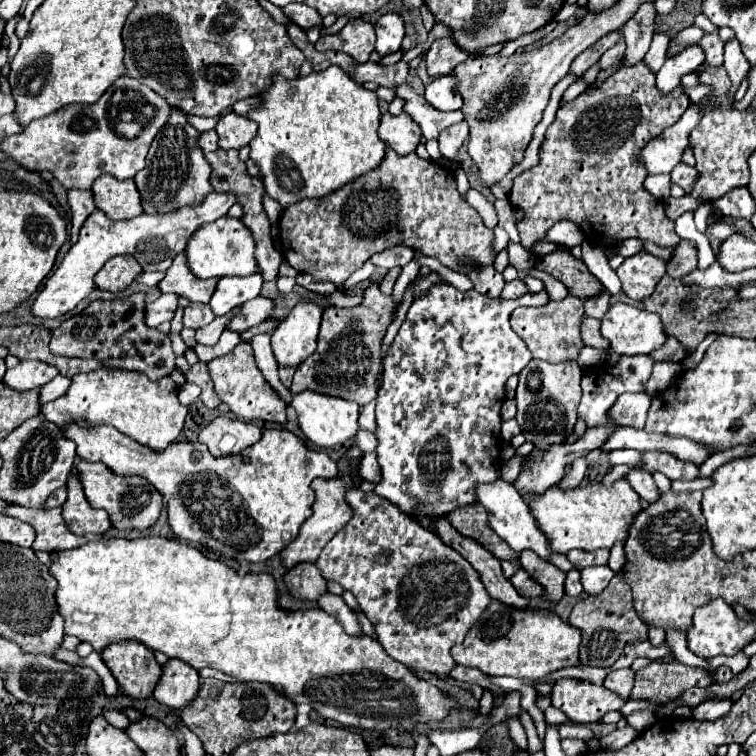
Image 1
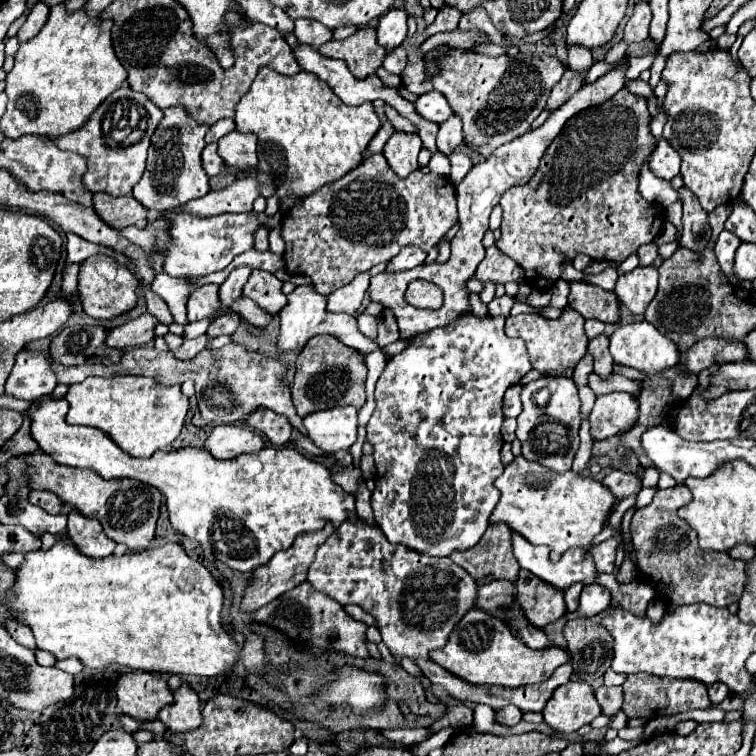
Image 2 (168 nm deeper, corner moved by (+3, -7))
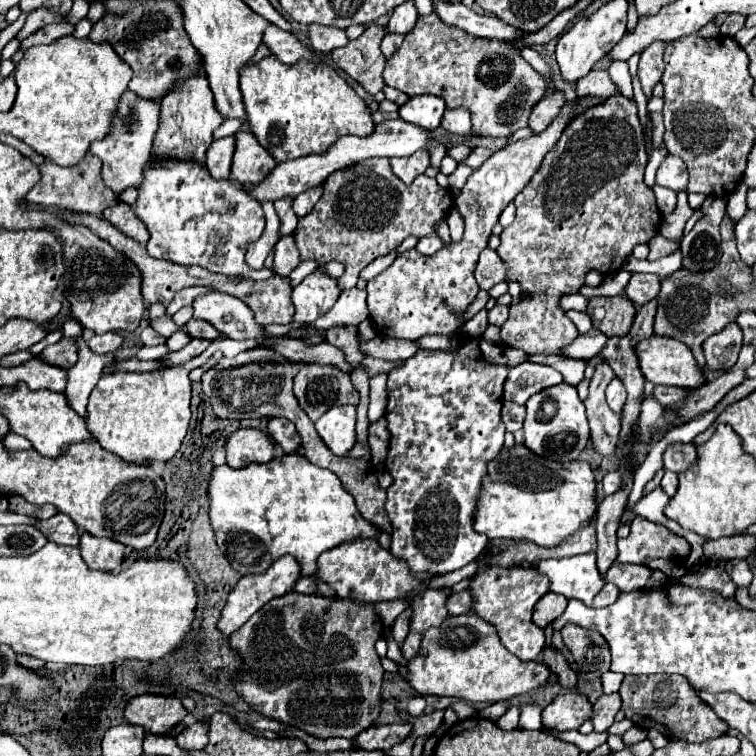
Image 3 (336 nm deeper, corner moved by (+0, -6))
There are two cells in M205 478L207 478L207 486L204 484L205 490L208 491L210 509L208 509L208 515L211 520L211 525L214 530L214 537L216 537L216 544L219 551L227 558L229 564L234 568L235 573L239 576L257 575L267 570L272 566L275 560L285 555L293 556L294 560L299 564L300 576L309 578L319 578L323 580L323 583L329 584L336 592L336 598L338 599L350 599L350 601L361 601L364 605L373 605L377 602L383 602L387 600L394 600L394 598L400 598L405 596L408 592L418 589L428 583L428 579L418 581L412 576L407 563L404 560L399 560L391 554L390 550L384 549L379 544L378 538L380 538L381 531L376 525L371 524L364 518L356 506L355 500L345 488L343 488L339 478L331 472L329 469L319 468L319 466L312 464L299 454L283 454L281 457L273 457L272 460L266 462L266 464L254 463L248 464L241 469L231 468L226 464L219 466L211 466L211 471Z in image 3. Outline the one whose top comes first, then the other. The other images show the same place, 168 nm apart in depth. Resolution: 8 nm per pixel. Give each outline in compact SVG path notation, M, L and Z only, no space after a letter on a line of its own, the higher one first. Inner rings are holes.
M283 454L266 464L248 464L241 469L231 468L227 463L215 465L205 478L204 488L210 503L208 515L217 547L239 576L267 572L275 560L290 555L298 562L301 577L314 578L319 571L318 559L328 550L352 540L380 538L380 529L359 513L353 496L343 488L339 478L331 470L312 464L305 456Z
M374 539L344 542L320 556L318 567L316 578L334 588L336 598L350 599L354 602L361 601L364 605L400 598L400 596L405 596L408 592L426 585L429 581L428 579L418 581L412 576L404 560L395 558L390 550L382 548L379 541Z

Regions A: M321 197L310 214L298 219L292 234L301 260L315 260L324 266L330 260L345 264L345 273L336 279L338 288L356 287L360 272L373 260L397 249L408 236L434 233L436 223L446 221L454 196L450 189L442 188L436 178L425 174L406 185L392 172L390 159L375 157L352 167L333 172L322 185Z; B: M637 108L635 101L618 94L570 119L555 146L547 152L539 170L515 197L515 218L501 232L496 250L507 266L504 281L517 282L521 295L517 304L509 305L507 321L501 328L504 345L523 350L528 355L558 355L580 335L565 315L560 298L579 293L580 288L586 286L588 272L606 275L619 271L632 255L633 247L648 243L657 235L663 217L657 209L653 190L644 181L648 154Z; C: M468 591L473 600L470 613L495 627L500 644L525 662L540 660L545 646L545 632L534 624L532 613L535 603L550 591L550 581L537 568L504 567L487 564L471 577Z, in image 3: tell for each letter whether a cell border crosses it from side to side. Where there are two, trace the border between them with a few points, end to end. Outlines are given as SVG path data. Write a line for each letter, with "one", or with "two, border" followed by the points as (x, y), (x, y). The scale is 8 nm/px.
A: one
B: one
C: one

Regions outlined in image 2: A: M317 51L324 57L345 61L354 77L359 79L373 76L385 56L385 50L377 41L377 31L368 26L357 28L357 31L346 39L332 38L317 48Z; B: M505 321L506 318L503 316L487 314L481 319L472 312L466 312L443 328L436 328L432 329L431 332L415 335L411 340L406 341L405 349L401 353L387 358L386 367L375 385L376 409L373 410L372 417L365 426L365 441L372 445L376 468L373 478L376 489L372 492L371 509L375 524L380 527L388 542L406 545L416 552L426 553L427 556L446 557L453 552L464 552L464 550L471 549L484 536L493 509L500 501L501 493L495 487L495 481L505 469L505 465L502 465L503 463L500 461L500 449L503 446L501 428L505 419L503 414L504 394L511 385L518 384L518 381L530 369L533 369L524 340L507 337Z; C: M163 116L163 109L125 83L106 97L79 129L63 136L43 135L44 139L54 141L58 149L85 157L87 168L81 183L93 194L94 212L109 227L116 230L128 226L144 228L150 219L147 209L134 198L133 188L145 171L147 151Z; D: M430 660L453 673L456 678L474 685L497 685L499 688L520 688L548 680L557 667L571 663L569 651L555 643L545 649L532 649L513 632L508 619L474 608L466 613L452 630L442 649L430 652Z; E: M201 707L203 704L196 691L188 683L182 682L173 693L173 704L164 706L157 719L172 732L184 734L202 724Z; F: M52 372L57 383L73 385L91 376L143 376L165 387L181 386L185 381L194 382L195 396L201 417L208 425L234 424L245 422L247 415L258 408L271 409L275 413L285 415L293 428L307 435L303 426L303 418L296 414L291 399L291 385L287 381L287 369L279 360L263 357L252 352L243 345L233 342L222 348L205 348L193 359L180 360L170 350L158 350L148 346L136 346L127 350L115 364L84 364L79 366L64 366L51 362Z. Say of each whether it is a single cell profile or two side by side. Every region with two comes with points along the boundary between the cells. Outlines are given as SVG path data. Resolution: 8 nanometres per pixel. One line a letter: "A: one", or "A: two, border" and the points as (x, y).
A: one
B: one
C: two, border (92, 193), (94, 191), (104, 191), (114, 196), (132, 194)
D: one
E: one
F: one

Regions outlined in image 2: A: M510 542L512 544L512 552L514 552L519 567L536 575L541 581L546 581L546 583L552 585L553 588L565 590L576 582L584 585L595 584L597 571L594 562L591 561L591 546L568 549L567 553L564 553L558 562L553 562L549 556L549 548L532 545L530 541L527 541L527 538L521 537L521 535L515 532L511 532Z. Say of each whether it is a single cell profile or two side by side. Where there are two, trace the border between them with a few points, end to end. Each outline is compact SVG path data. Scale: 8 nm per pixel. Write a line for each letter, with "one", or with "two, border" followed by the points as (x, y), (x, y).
A: one

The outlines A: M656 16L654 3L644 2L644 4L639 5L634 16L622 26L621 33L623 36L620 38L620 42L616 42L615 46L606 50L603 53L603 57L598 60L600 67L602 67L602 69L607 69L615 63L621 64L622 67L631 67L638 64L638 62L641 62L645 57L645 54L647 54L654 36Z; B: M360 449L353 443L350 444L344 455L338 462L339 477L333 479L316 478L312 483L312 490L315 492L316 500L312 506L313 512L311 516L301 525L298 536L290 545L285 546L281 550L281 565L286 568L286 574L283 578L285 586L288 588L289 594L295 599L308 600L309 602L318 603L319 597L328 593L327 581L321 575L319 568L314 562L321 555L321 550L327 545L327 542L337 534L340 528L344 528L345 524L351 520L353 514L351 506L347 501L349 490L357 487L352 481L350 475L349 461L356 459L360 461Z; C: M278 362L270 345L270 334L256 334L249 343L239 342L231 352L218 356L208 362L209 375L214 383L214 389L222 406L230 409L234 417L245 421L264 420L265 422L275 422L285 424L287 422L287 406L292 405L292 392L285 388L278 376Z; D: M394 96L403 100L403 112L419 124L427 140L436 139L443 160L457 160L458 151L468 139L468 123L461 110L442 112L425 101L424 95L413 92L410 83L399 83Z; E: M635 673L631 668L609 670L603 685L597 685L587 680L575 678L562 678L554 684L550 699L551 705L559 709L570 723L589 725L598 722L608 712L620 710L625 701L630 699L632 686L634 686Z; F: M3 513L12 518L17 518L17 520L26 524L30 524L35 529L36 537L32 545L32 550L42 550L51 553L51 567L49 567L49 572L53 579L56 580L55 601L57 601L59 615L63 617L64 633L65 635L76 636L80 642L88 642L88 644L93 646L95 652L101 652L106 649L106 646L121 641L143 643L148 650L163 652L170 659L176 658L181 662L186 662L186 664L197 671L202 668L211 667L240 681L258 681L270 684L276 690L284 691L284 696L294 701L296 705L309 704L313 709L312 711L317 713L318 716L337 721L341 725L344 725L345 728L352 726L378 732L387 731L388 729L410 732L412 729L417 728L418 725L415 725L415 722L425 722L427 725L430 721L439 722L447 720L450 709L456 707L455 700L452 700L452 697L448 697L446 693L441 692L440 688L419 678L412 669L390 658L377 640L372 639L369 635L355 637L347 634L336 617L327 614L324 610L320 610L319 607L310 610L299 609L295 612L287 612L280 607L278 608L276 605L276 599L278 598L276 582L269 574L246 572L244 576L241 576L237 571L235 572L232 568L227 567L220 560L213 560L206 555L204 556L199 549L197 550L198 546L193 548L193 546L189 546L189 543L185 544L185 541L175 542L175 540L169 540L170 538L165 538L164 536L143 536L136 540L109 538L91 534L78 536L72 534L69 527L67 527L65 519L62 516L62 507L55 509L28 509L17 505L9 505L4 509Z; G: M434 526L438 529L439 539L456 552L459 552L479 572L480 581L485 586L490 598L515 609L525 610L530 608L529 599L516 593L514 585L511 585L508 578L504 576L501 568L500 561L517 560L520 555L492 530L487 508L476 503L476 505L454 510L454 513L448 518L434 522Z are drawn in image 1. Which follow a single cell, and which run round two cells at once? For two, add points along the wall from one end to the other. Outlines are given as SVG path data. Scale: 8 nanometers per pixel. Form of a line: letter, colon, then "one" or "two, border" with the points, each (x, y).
A: two, border (623, 36), (625, 48), (619, 62)
B: two, border (313, 563), (300, 562), (286, 571)
C: two, border (247, 343), (252, 347), (256, 366), (264, 379), (286, 406)
D: two, border (463, 118), (461, 121), (452, 123), (445, 128), (437, 138)
E: two, border (601, 685), (613, 692), (625, 700)
F: two, border (99, 537), (87, 540), (70, 549), (55, 549), (49, 552)
G: two, border (447, 518), (449, 524), (459, 533), (464, 537), (476, 540), (499, 561)

